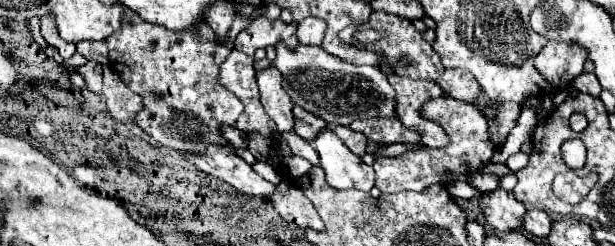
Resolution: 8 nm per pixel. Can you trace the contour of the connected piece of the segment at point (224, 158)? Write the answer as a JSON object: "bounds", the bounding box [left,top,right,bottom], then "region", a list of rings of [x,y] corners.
{"bounds":[186,144,276,200],"region":[[[208,144],[204,154],[192,154],[186,156],[186,160],[192,162],[202,172],[228,182],[236,192],[246,196],[258,196],[262,200],[270,200],[270,196],[276,190],[274,184],[260,178],[250,164],[246,164],[240,156],[232,154],[224,146]]]}

